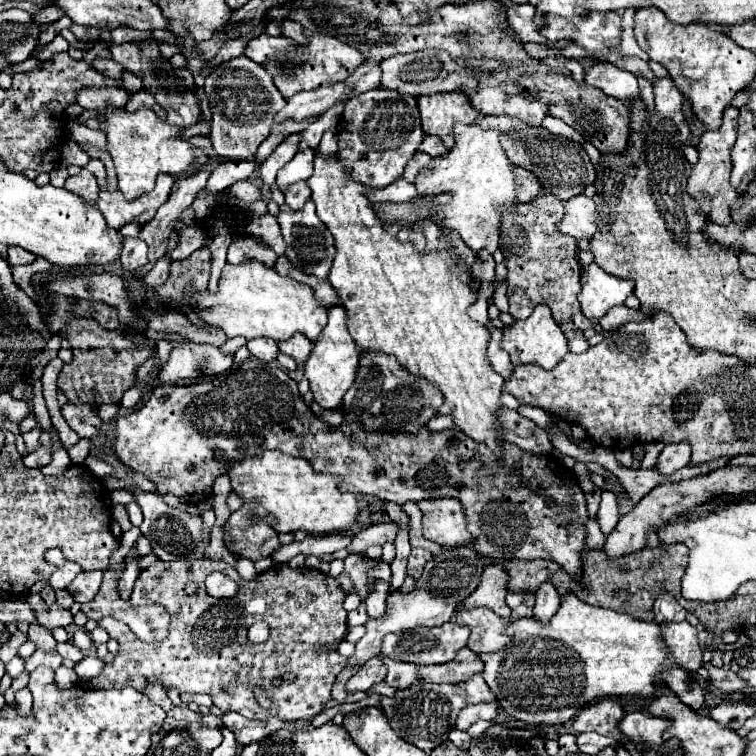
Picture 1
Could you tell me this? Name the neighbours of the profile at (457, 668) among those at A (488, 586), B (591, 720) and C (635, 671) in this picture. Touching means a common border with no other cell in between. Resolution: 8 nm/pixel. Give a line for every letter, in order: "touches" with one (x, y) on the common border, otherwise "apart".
A: apart
B: apart
C: touches (483, 664)

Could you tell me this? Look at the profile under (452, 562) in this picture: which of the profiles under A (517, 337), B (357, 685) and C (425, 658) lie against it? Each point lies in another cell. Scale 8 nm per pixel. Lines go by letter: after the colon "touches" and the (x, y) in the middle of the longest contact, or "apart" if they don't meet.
A: apart
B: touches (366, 662)
C: touches (411, 628)

